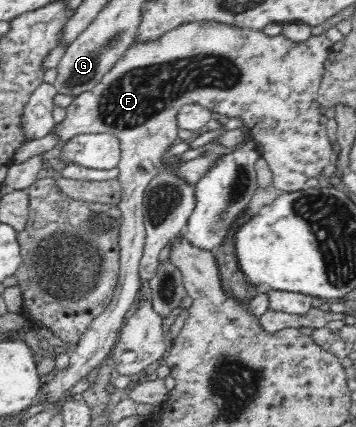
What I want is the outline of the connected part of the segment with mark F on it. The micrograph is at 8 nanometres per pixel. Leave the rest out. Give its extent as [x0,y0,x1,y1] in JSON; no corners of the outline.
[44,20,333,402]

